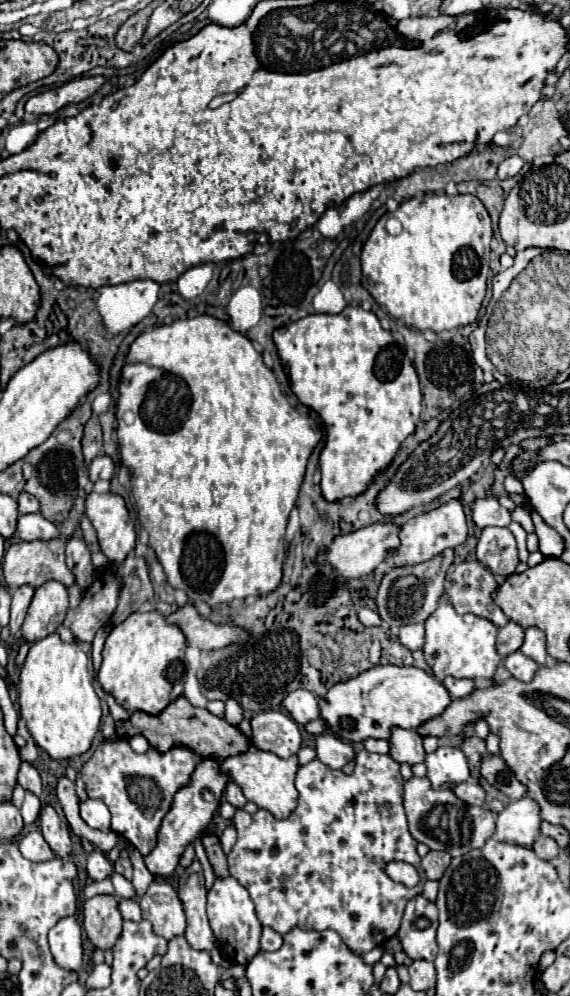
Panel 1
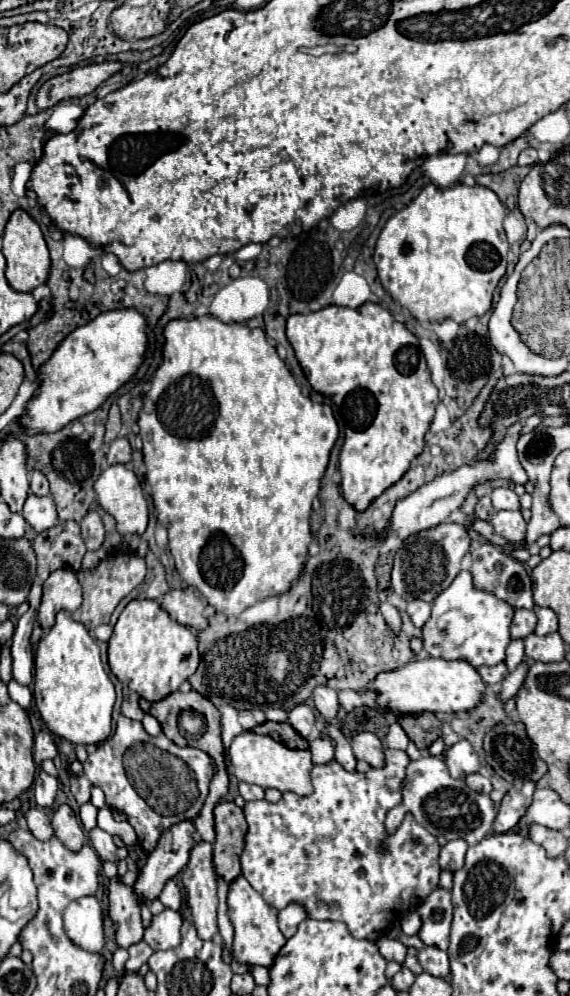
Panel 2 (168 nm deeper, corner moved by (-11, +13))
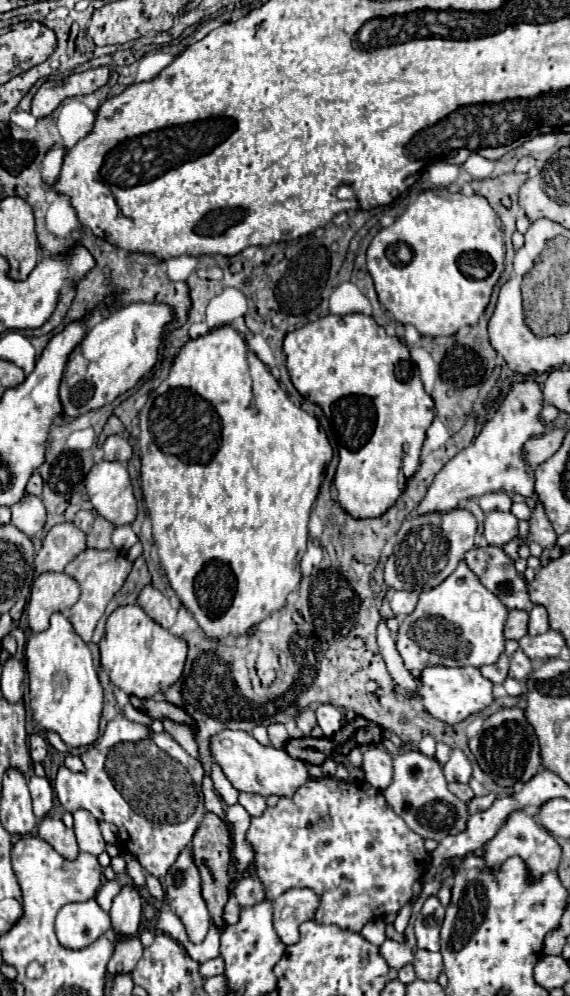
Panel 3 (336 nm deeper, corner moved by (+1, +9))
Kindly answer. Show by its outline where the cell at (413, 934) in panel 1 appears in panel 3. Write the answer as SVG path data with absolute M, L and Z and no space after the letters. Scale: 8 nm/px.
M428 896L420 914L414 920L414 936L416 946L438 952L440 950L440 926L444 920L444 906L436 896Z

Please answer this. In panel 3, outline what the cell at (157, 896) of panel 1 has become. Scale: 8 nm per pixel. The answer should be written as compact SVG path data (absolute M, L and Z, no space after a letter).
M146 876L146 888L148 888L148 892L150 892L150 896L154 898L154 900L162 900L164 898L164 890L162 890L162 884L160 884L160 880L158 878L154 878L154 876Z

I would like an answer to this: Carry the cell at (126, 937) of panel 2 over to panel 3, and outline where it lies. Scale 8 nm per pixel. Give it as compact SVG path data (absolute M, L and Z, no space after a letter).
M122 936L114 940L114 952L112 958L108 962L108 972L110 978L112 974L120 974L120 972L132 972L132 968L136 966L136 962L142 956L142 944L136 936Z

